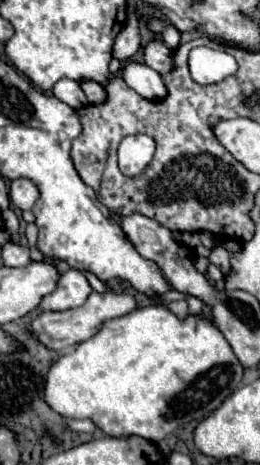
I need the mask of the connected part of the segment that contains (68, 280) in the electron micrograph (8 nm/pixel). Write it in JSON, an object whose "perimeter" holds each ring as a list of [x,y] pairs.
{"perimeter":[[[66,270],[60,274],[56,290],[42,298],[40,308],[42,310],[78,308],[86,302],[90,292],[92,292],[92,288],[80,270]]]}

